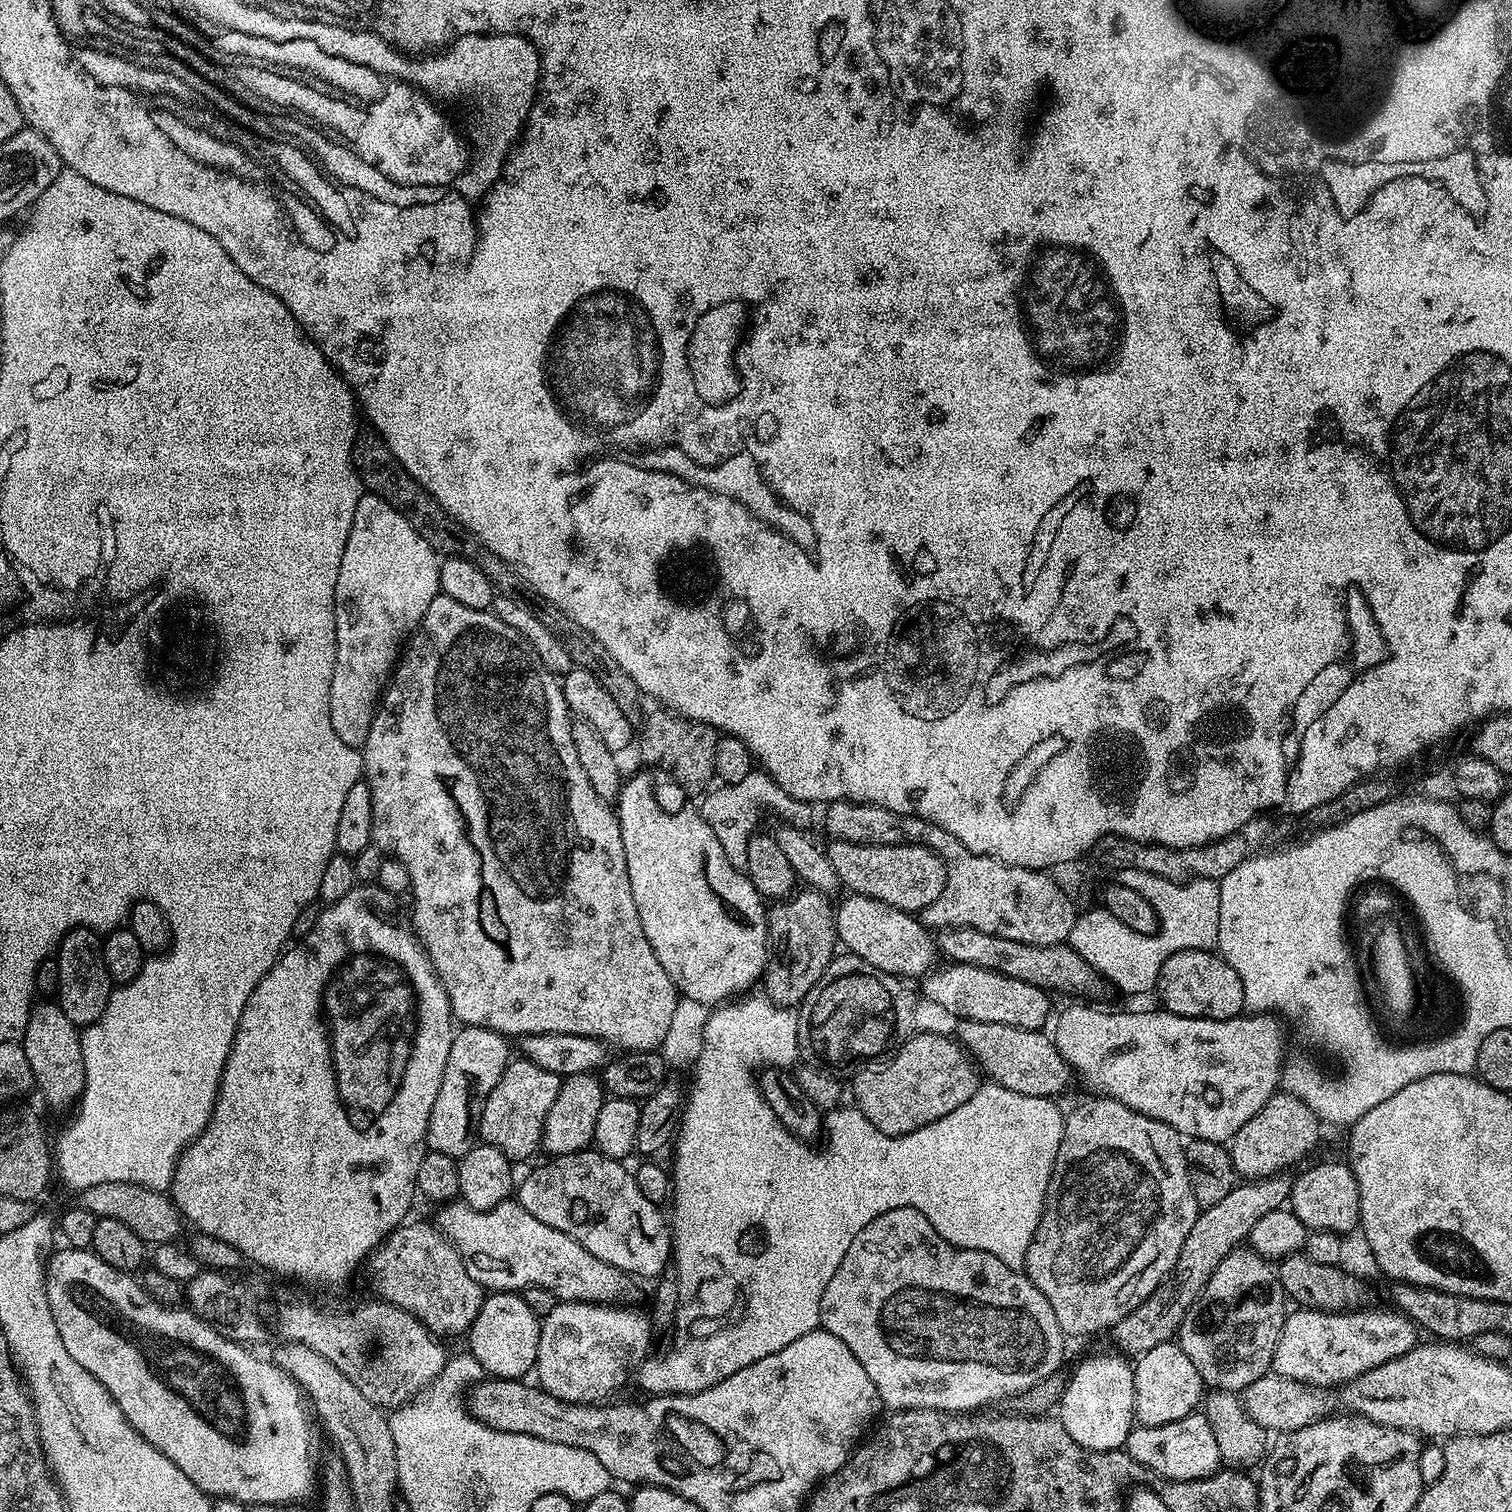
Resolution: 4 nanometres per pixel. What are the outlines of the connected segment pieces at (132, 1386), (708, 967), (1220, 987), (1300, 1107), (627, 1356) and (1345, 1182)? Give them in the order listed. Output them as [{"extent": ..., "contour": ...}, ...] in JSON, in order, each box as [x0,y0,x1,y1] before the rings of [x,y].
[{"extent":[45,1246,318,1506],"contour":[[[67,1246],[61,1249],[61,1252],[53,1251],[47,1257],[45,1270],[46,1298],[50,1302],[50,1310],[58,1326],[58,1335],[62,1338],[62,1343],[66,1345],[70,1358],[74,1358],[78,1366],[90,1370],[90,1374],[94,1374],[94,1378],[98,1378],[98,1382],[102,1382],[102,1386],[110,1390],[110,1398],[114,1398],[118,1410],[126,1414],[130,1426],[134,1426],[134,1430],[142,1434],[146,1442],[162,1450],[162,1454],[166,1454],[166,1458],[170,1458],[170,1462],[174,1462],[174,1466],[178,1466],[178,1470],[182,1470],[182,1474],[186,1474],[186,1478],[190,1478],[190,1482],[194,1482],[194,1486],[206,1493],[209,1498],[237,1500],[245,1506],[258,1504],[295,1506],[299,1500],[306,1499],[312,1491],[314,1493],[317,1491],[318,1465],[316,1466],[315,1460],[316,1432],[312,1429],[313,1417],[310,1415],[309,1401],[290,1374],[280,1369],[271,1359],[263,1360],[262,1357],[255,1356],[248,1349],[251,1347],[228,1340],[222,1334],[218,1334],[218,1330],[211,1328],[201,1316],[196,1315],[187,1307],[165,1306],[151,1292],[146,1291],[143,1283],[135,1275],[122,1270],[114,1270],[114,1266],[106,1266],[106,1262],[102,1262],[102,1258],[98,1258],[95,1252]]]},{"extent":[614,772,768,1006],"contour":[[[640,772],[623,781],[620,786],[620,797],[614,801],[616,817],[620,819],[622,830],[622,846],[626,850],[626,870],[630,874],[630,890],[634,894],[634,906],[638,906],[638,918],[642,922],[642,930],[646,934],[646,942],[650,942],[650,950],[654,950],[654,958],[662,962],[662,970],[674,982],[677,993],[686,999],[693,999],[707,1006],[719,1006],[741,994],[747,993],[752,983],[759,981],[764,975],[764,966],[768,962],[768,918],[765,901],[754,890],[752,883],[741,869],[735,868],[726,858],[726,850],[722,850],[714,830],[705,822],[695,807],[684,808],[681,812],[663,812],[656,796],[652,793],[652,780],[646,773]]]},{"extent":[1155,949,1245,1020],"contour":[[[1202,949],[1182,950],[1171,954],[1161,964],[1155,991],[1165,1009],[1179,1016],[1202,1018],[1203,1020],[1225,1020],[1241,1015],[1245,1011],[1242,994],[1242,978],[1234,974],[1224,957],[1215,951]]]},{"extent":[1230,1090,1322,1178],"contour":[[[1277,1090],[1266,1106],[1262,1106],[1262,1110],[1258,1110],[1258,1114],[1254,1114],[1254,1118],[1231,1138],[1230,1151],[1237,1177],[1263,1178],[1295,1169],[1299,1160],[1306,1159],[1315,1150],[1320,1140],[1320,1128],[1322,1122],[1302,1098]]]},{"extent":[534,1300,654,1404],"contour":[[[566,1300],[557,1302],[554,1310],[550,1310],[550,1314],[546,1314],[542,1318],[540,1325],[540,1337],[538,1338],[538,1358],[536,1359],[536,1367],[534,1369],[535,1375],[540,1375],[538,1380],[539,1387],[543,1388],[545,1392],[550,1392],[554,1398],[559,1400],[569,1400],[575,1404],[594,1404],[597,1402],[604,1402],[609,1399],[611,1392],[616,1392],[628,1379],[632,1376],[632,1371],[639,1369],[644,1361],[650,1355],[648,1347],[652,1344],[652,1334],[654,1335],[654,1327],[651,1319],[647,1315],[644,1316],[640,1312],[635,1312],[632,1308],[620,1308],[624,1306],[613,1306],[610,1304],[587,1304],[581,1300]]]},{"extent":[1290,1163,1360,1232],"contour":[[[1347,1163],[1316,1164],[1292,1181],[1290,1210],[1314,1232],[1356,1232],[1360,1227],[1358,1182]]]}]

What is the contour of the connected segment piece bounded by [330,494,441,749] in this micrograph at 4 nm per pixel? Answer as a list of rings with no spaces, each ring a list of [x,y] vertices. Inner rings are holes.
[[[371,494],[361,495],[358,510],[354,510],[354,522],[350,526],[350,538],[346,538],[346,550],[342,554],[342,566],[338,570],[338,586],[334,590],[334,622],[336,623],[336,653],[334,654],[334,678],[330,678],[330,726],[334,726],[334,734],[346,742],[346,746],[363,749],[366,734],[370,734],[370,726],[376,717],[376,709],[390,683],[390,677],[402,655],[402,649],[412,633],[420,627],[420,620],[426,614],[426,606],[434,602],[434,598],[441,595],[440,591],[440,560],[436,551],[429,546],[426,538],[394,510],[382,498]]]

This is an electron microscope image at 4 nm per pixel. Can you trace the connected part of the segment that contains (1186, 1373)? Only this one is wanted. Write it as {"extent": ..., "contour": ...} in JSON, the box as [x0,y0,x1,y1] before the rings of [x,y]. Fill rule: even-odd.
{"extent":[1132,1342,1206,1426],"contour":[[[1176,1342],[1146,1350],[1146,1354],[1135,1361],[1132,1373],[1137,1425],[1166,1426],[1166,1422],[1178,1422],[1178,1418],[1193,1415],[1206,1395],[1204,1379],[1198,1374],[1194,1362],[1190,1362],[1186,1350],[1182,1350]]]}

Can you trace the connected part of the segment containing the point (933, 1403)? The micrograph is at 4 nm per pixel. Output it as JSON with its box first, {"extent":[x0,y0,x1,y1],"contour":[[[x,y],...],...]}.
{"extent":[820,1208,1066,1414],"contour":[[[916,1208],[886,1210],[886,1214],[874,1218],[870,1226],[858,1230],[858,1238],[850,1242],[850,1250],[846,1250],[842,1266],[838,1266],[838,1270],[834,1270],[834,1278],[826,1282],[820,1303],[820,1328],[846,1342],[850,1354],[862,1362],[862,1370],[866,1370],[870,1382],[874,1382],[874,1390],[878,1390],[881,1405],[898,1412],[904,1412],[907,1408],[933,1408],[935,1412],[968,1414],[973,1410],[985,1409],[982,1407],[995,1400],[1007,1401],[1046,1377],[1057,1375],[1061,1371],[1060,1363],[1064,1360],[1066,1343],[1064,1331],[1058,1326],[1058,1318],[1054,1318],[1054,1310],[1050,1310],[1050,1302],[1046,1302],[1046,1294],[1031,1284],[1023,1272],[1010,1270],[1010,1266],[994,1258],[994,1254],[956,1248],[954,1244],[943,1240],[938,1230],[934,1230],[934,1226],[930,1226],[930,1222]]]}

